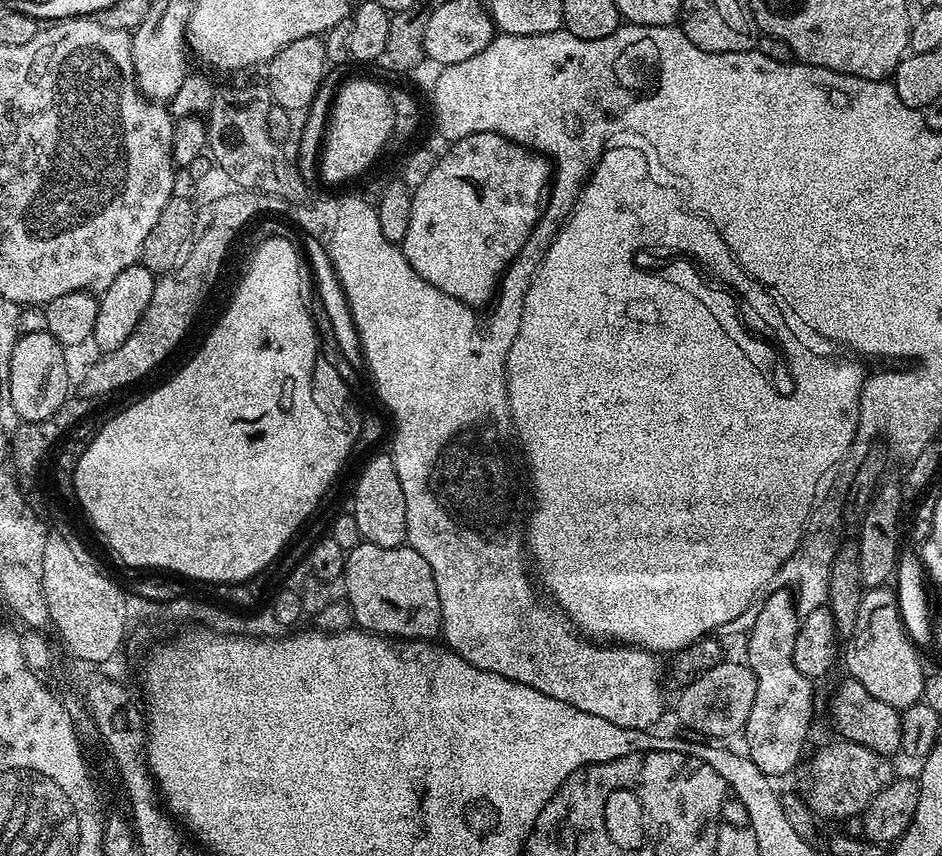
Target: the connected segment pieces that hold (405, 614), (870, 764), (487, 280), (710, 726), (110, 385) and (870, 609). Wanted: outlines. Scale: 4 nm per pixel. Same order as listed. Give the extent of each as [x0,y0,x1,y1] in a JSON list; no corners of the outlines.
[[343,542,442,641],[806,738,894,822],[402,132,554,310],[676,661,757,738],[80,190,262,397],[842,587,926,710]]

